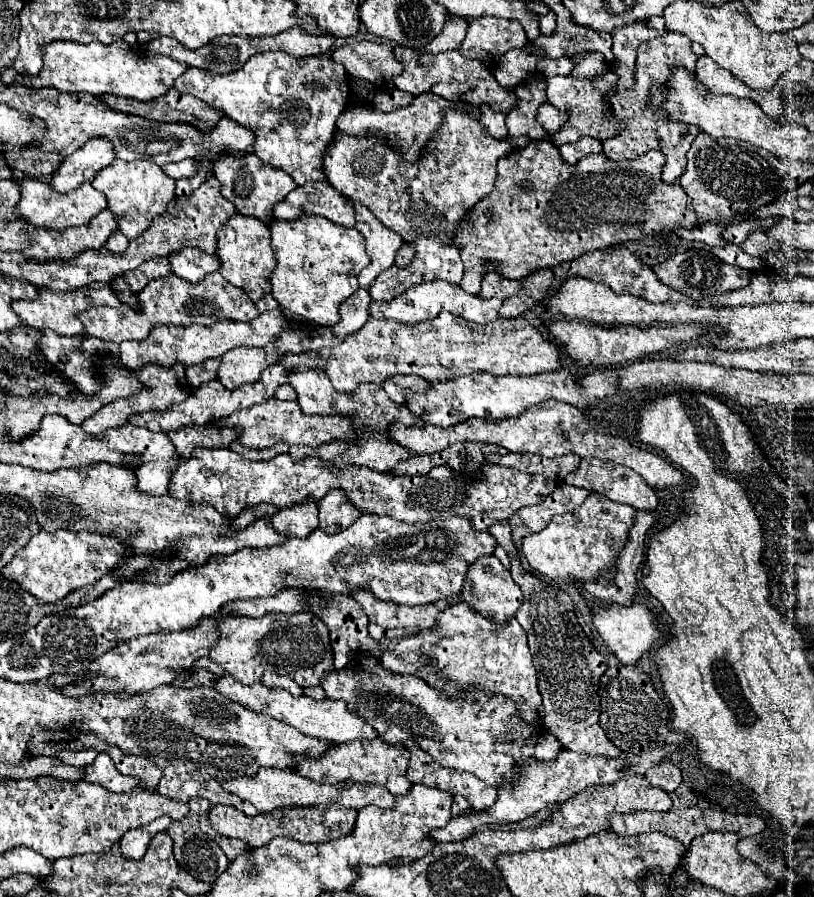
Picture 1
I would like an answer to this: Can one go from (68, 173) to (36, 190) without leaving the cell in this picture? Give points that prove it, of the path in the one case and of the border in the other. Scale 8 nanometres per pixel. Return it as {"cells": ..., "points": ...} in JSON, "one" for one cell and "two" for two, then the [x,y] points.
{"cells":"two","points":[[48,180],[49,184],[59,194],[69,193],[77,189],[82,183],[91,182]]}

